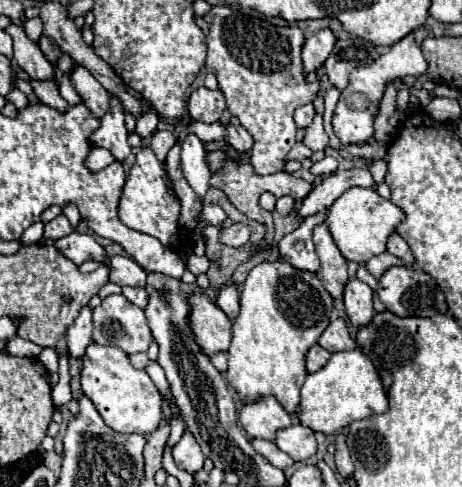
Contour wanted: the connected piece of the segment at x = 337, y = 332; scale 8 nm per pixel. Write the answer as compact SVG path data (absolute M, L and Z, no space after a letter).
M335 319L327 325L327 329L323 331L323 335L319 337L319 345L323 349L327 349L329 353L337 353L337 351L345 351L345 349L353 349L355 347L355 339L349 337L347 325L343 319Z

